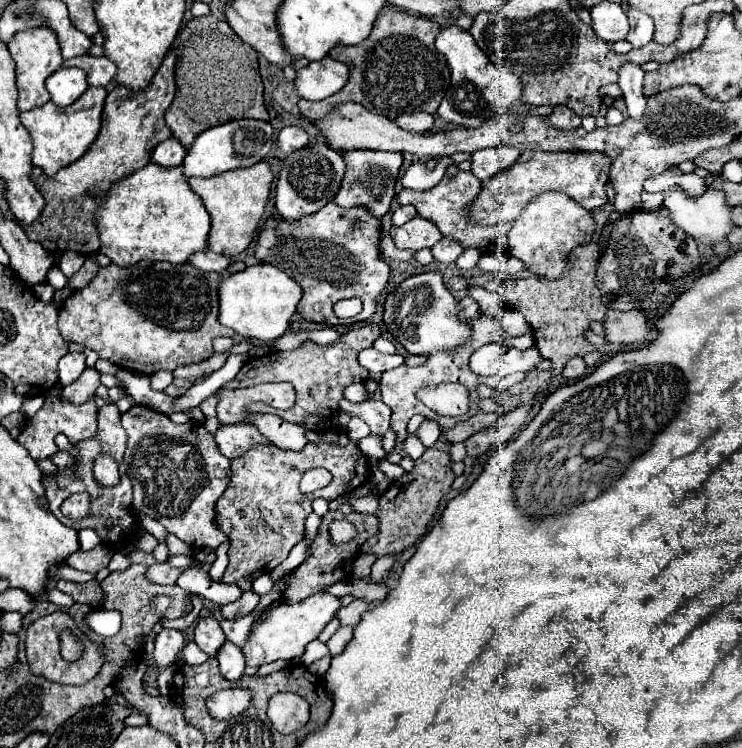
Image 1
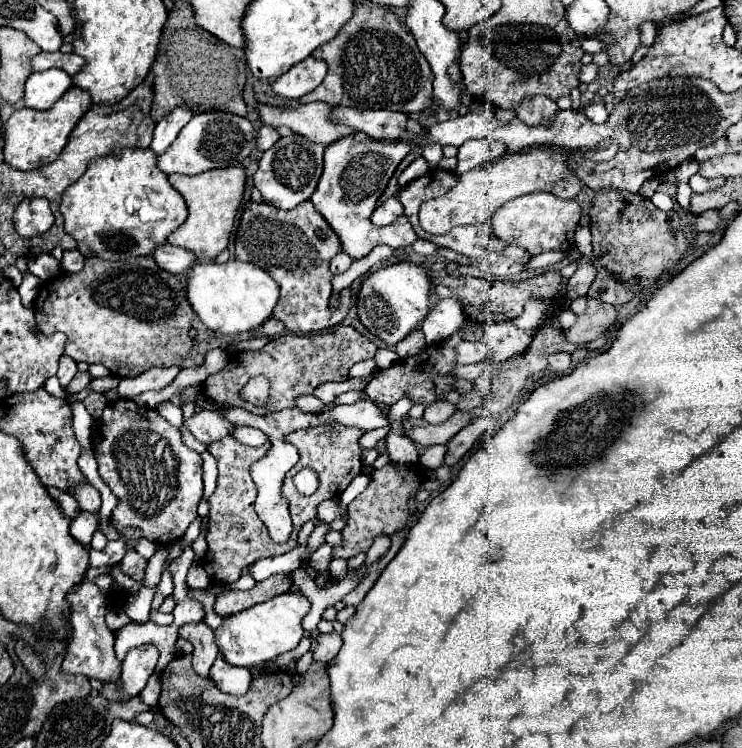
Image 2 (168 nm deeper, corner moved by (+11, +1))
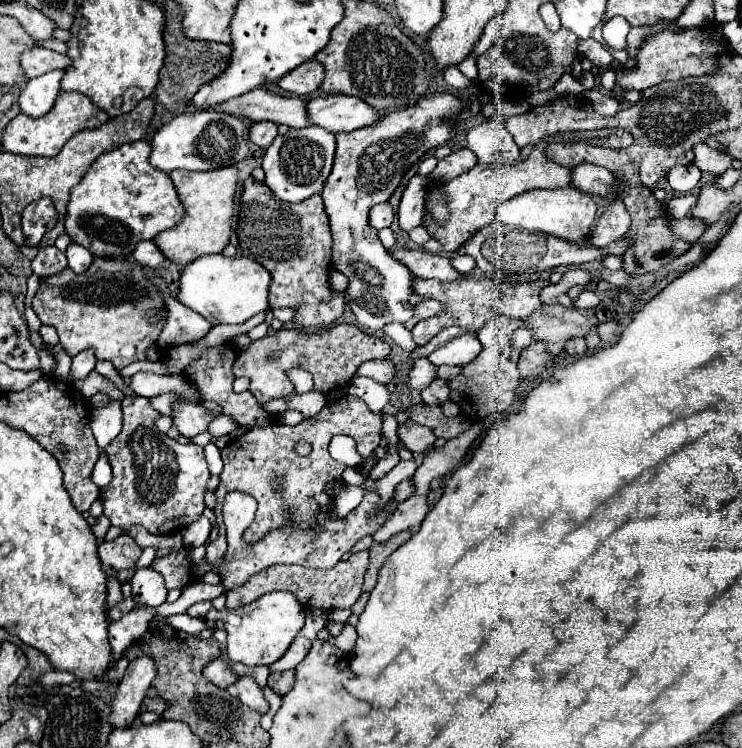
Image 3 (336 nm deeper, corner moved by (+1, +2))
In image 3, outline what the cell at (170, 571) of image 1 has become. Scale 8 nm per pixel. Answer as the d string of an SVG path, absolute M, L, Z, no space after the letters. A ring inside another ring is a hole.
M120 534L112 542L104 540L98 546L98 556L100 556L102 564L106 568L114 568L114 570L132 568L136 564L136 560L140 558L140 552L142 552L142 548L128 534Z

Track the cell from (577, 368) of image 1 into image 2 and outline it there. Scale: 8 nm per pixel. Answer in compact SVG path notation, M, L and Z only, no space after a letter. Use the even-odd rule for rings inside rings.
M554 353L554 355L550 355L548 363L550 363L552 371L556 371L556 373L568 373L572 369L570 357L572 357L570 353Z

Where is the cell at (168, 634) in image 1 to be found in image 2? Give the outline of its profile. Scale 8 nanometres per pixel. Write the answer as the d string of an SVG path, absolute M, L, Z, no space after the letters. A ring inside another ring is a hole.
M148 643L148 645L140 645L138 649L132 649L128 651L126 659L122 661L122 675L120 675L120 681L122 681L122 689L134 697L138 695L148 677L154 673L156 669L156 663L158 663L158 657L160 657L160 651L156 645Z

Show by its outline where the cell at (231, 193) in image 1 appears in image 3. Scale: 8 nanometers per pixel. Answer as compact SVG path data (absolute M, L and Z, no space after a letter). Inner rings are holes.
M236 166L216 168L208 172L190 172L190 170L172 170L170 178L174 188L184 204L184 218L170 230L154 236L154 244L158 244L160 252L166 260L174 264L190 264L198 256L218 254L226 248L230 240L230 222L234 212L234 194L236 194Z

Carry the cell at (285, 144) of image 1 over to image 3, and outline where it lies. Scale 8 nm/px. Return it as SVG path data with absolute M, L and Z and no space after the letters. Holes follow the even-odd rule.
M254 122L248 128L248 140L260 148L268 148L276 134L278 134L278 126L274 122Z

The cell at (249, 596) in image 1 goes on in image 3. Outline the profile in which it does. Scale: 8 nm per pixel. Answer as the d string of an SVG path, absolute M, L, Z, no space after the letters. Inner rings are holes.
M356 552L350 554L348 560L338 562L330 570L310 570L302 566L270 566L256 576L250 576L246 584L232 588L226 592L226 606L228 608L240 608L244 604L250 604L258 596L270 592L270 590L288 590L292 592L298 602L304 608L322 608L322 610L334 610L334 608L350 608L362 594L362 580L368 568L368 552Z

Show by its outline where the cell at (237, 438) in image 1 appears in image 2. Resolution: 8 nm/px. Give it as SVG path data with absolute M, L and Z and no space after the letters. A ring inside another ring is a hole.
M202 409L200 413L196 413L192 419L184 421L184 425L204 445L210 445L214 441L220 441L220 439L228 437L234 431L234 427L236 427L230 421L226 421L220 413L206 411L206 409Z

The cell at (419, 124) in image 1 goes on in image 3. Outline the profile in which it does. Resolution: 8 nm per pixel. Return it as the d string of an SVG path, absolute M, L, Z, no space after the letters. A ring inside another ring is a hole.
M330 94L308 100L308 118L314 126L336 134L374 124L378 120L378 112L354 96Z

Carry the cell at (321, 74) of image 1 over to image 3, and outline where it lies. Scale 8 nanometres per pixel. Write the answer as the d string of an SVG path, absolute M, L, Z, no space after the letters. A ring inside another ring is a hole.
M312 60L312 62L300 64L298 68L288 72L286 76L282 76L278 80L278 86L284 92L290 92L294 96L310 96L312 92L318 90L322 80L324 80L324 68L322 68L322 64Z

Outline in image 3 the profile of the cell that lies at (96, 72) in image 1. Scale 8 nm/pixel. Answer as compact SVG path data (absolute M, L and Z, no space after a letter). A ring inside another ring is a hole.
M30 48L26 52L22 52L20 56L20 66L24 70L26 80L42 76L50 70L64 70L66 66L70 66L68 56L46 50L46 48Z

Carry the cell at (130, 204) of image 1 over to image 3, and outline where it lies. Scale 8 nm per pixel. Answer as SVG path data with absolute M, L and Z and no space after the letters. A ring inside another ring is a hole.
M136 140L130 144L122 144L102 156L84 172L82 180L70 190L68 200L68 212L66 212L66 232L72 238L72 242L88 248L94 256L130 256L134 246L142 240L152 240L162 230L168 230L176 226L184 214L182 202L176 194L176 188L172 186L172 180L166 172L156 170L148 162L150 156L150 144L146 140Z

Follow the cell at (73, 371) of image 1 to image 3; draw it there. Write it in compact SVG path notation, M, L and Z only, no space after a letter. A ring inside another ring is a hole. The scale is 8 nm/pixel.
M86 348L86 350L82 350L80 354L76 354L76 356L72 358L72 380L82 380L82 378L86 378L86 376L94 370L96 362L98 362L98 360L96 360L92 348Z

